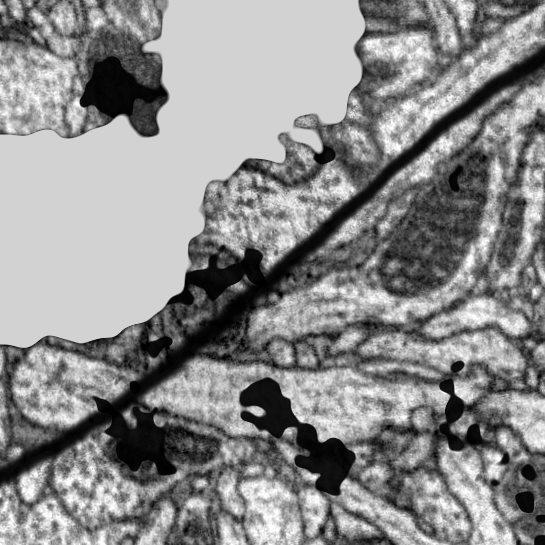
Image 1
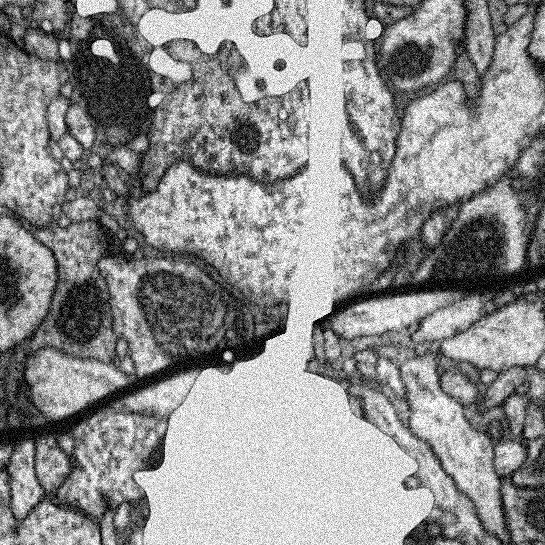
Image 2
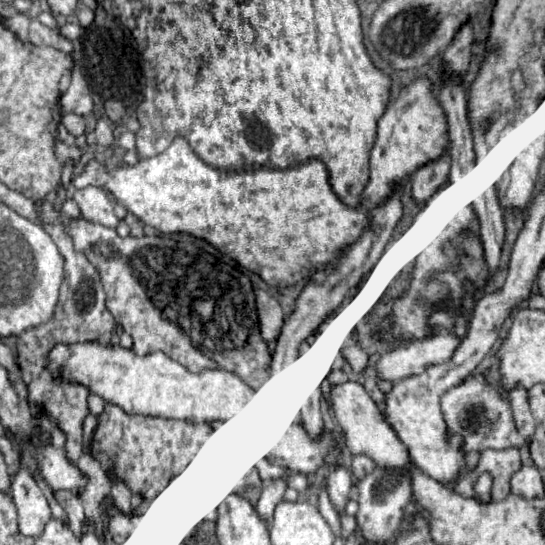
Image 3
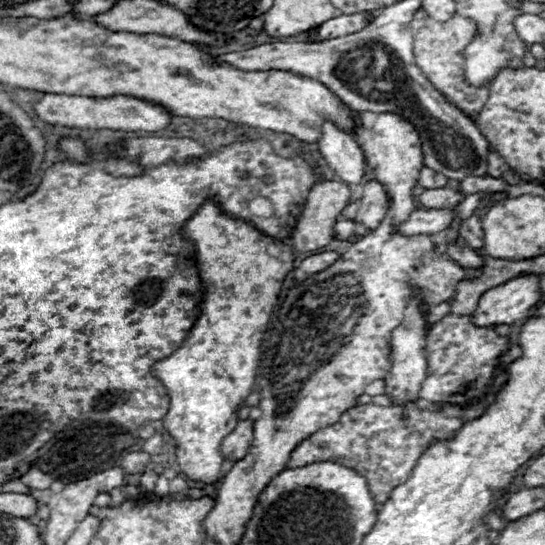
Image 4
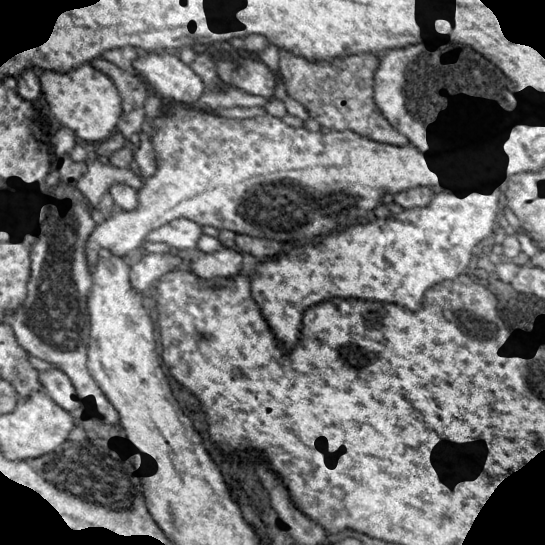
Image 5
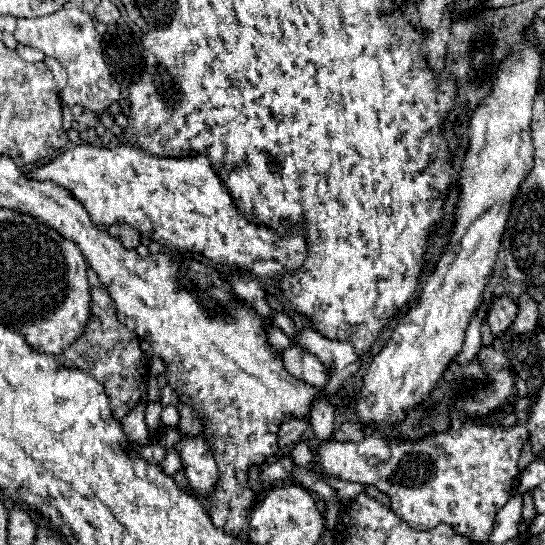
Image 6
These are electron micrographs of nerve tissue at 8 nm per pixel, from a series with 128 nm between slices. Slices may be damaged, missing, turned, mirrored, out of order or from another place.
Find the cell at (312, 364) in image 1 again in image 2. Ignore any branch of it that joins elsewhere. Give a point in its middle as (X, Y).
(332, 344)

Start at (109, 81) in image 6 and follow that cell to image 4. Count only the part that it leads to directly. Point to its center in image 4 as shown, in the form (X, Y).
(68, 508)

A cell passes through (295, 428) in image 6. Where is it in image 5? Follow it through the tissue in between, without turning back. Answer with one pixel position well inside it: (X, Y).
(145, 161)

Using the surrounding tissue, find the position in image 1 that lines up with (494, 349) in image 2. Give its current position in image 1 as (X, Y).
(478, 359)

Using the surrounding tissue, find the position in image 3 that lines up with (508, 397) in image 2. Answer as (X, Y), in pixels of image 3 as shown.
(514, 425)

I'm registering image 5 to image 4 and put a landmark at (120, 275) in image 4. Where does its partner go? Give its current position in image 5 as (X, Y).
(368, 391)

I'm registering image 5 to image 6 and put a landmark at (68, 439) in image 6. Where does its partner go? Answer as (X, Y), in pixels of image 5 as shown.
(301, 10)

